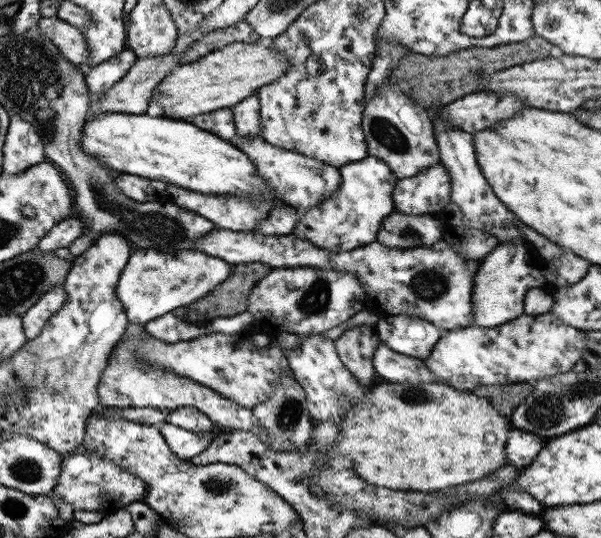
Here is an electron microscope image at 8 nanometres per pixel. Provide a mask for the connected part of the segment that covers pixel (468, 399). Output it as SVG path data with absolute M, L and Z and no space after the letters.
M385 382L373 385L369 392L371 398L363 398L363 402L355 404L345 414L339 432L339 450L355 464L357 474L369 484L379 484L391 490L433 492L481 480L505 464L505 442L511 424L489 402L485 402L485 398L443 386L443 382Z

